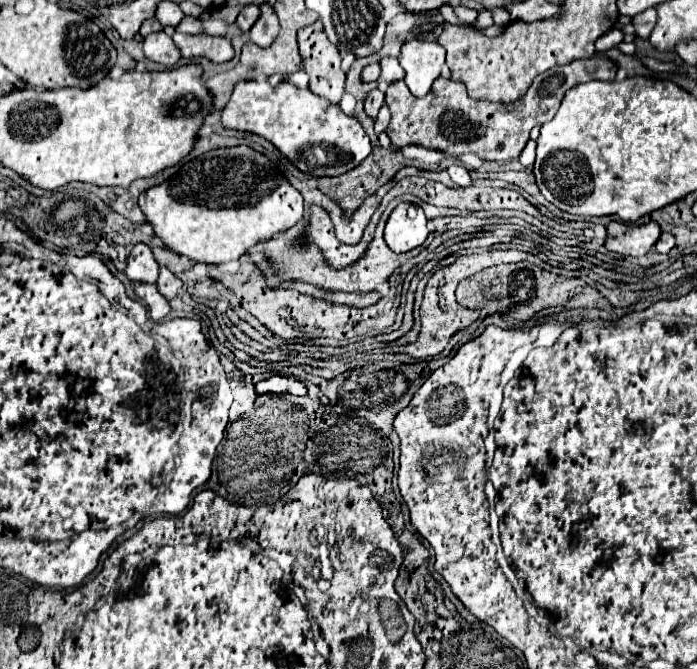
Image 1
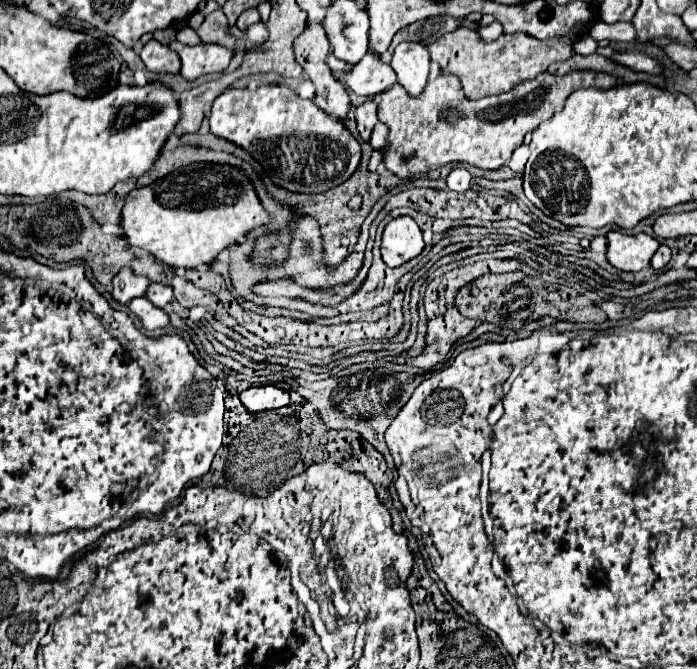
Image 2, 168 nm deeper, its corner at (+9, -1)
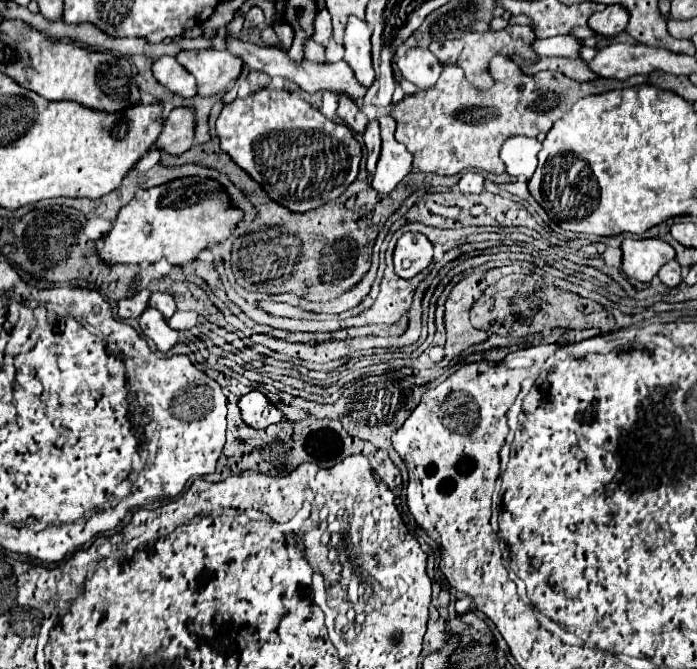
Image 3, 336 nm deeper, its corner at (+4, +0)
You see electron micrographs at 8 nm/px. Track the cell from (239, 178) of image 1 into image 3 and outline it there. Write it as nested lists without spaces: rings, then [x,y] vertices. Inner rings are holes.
[[[181,177],[151,189],[141,189],[135,193],[133,201],[125,205],[125,209],[119,211],[117,221],[113,223],[113,229],[103,239],[103,249],[99,251],[99,257],[107,265],[115,263],[157,263],[159,259],[167,259],[171,265],[187,265],[197,259],[201,251],[205,251],[209,245],[217,245],[225,241],[233,231],[237,229],[237,223],[243,219],[243,211],[231,203],[231,197],[223,185],[219,185],[215,179],[207,177]]]

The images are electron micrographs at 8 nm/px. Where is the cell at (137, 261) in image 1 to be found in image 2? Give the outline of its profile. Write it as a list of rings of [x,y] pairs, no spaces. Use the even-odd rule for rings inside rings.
[[[122,268],[112,280],[112,298],[120,304],[130,304],[134,298],[146,294],[148,284],[146,276],[136,276],[130,268]]]

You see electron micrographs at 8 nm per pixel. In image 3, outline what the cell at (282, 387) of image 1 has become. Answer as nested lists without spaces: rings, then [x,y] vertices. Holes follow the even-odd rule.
[[[251,391],[239,399],[241,417],[247,425],[255,429],[265,429],[271,423],[283,421],[283,411],[275,407],[261,391]]]

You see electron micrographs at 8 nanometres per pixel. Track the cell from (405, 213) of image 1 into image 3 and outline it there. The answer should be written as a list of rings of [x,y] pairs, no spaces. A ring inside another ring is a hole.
[[[403,233],[393,251],[395,273],[403,279],[411,279],[433,261],[433,245],[423,233]]]

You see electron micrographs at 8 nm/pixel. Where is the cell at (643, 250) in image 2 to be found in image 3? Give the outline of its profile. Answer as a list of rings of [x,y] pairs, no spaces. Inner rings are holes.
[[[625,239],[621,243],[621,269],[629,279],[649,283],[657,271],[675,257],[675,249],[663,239]]]

